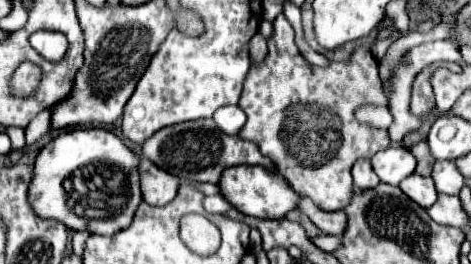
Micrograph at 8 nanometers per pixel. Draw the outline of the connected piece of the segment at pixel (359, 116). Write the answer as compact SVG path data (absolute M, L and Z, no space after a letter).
M362 105L355 111L356 119L374 128L385 128L392 123L392 115L388 107L375 105Z

